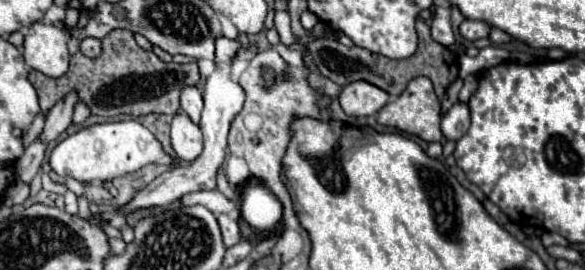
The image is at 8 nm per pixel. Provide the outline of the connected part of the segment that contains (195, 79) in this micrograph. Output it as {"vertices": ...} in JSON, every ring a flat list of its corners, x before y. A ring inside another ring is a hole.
{"vertices":[[114,29,102,41,102,55,98,59,88,59,80,53,78,39,70,37,70,69,66,75,52,79,40,71,30,71,30,83,38,91,40,107,48,115,50,107,64,99,70,91,78,91,78,101,86,103,92,115,98,117,118,117,118,115,148,115,148,113,178,113,178,97,184,87,200,83,200,71,196,63,164,63,152,51,144,51,134,35,126,29]]}

